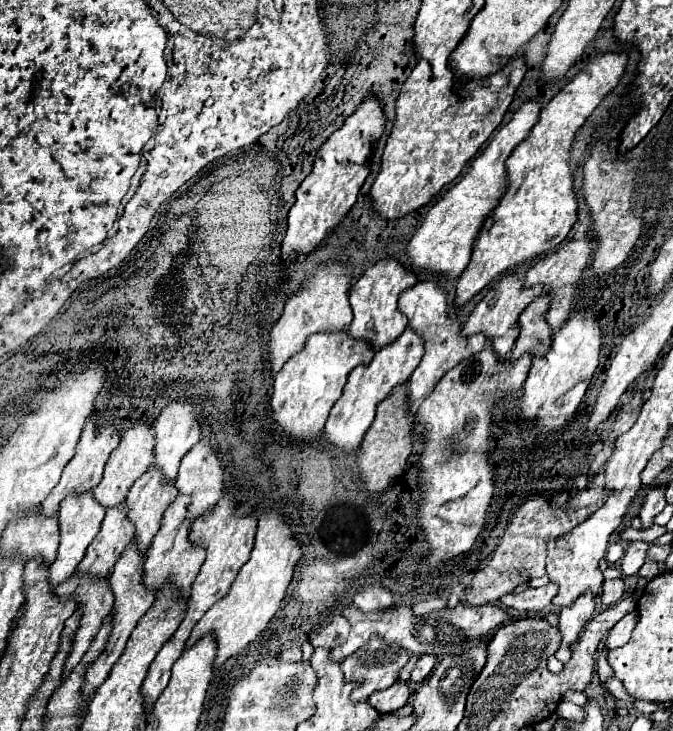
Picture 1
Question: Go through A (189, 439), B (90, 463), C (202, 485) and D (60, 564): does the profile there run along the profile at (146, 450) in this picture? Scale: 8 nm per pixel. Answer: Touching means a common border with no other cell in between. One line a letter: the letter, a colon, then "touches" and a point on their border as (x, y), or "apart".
A: touches (155, 441)
B: touches (106, 461)
C: apart
D: touches (96, 500)

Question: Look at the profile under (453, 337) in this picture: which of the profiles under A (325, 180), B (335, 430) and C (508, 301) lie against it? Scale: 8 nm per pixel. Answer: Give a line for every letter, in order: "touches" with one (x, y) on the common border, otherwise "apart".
A: apart
B: touches (423, 350)
C: touches (472, 334)

